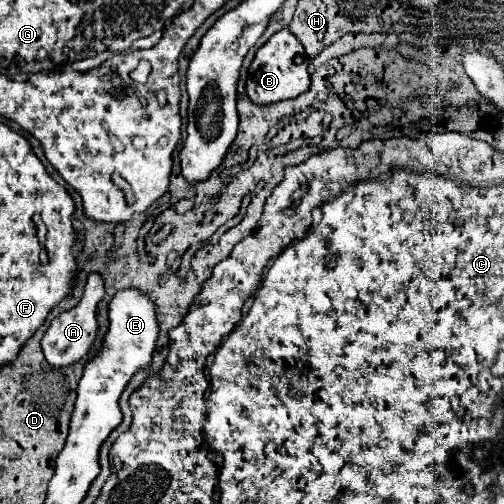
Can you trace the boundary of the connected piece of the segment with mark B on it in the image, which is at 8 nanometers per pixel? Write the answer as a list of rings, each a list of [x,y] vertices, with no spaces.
[[[280,30],[276,32],[254,56],[252,66],[248,70],[248,80],[246,80],[246,96],[260,106],[276,104],[282,100],[290,100],[300,96],[310,88],[310,74],[308,74],[308,64],[306,56],[302,64],[294,62],[294,56],[304,56],[304,46],[294,38],[290,30]]]

